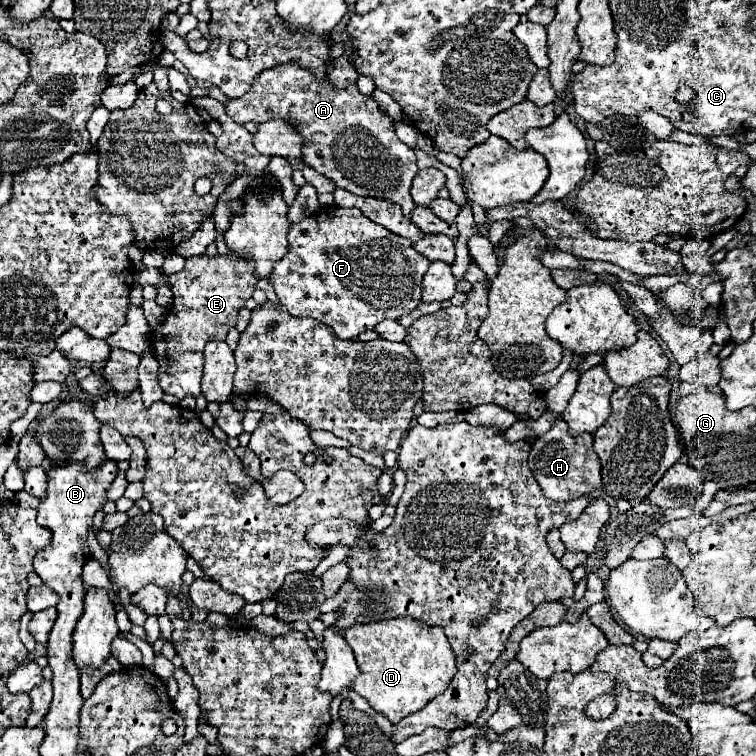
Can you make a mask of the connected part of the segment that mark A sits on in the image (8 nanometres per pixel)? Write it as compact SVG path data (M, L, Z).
M288 62L288 66L264 70L248 94L226 104L226 112L238 124L250 120L260 124L274 118L288 120L302 136L302 160L306 166L312 166L338 188L352 194L396 202L404 216L410 218L414 208L410 186L418 172L416 154L398 140L392 118L370 96L360 94L356 84L350 82L348 88L334 88L328 80L320 82L308 70L300 70L300 66Z

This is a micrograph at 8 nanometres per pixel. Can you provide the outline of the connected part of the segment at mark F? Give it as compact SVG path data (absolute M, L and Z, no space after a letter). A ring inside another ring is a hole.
M338 206L320 208L312 218L304 218L290 226L288 244L288 254L274 264L272 276L268 278L280 304L284 304L292 316L316 318L344 340L354 340L358 334L374 330L374 326L386 318L398 320L420 304L420 284L430 260L418 254L410 240L388 232L380 224L368 222L360 210L346 210Z

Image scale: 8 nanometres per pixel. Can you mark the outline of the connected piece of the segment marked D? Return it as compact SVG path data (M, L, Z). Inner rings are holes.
M410 616L352 626L344 632L346 642L356 654L360 668L352 688L368 700L368 704L388 716L392 724L422 710L436 694L442 694L456 674L456 658L452 646L438 626L426 626Z

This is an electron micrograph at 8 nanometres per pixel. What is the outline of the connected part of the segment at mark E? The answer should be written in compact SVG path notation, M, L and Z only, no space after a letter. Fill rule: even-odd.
M228 252L196 258L188 258L186 266L170 276L164 276L168 282L174 302L168 306L164 322L160 328L150 332L152 354L158 360L158 382L166 394L176 398L200 396L200 378L202 378L202 350L210 340L226 340L230 328L236 326L238 312L244 308L244 302L252 296L256 288L256 274L252 260L246 260L242 254Z

